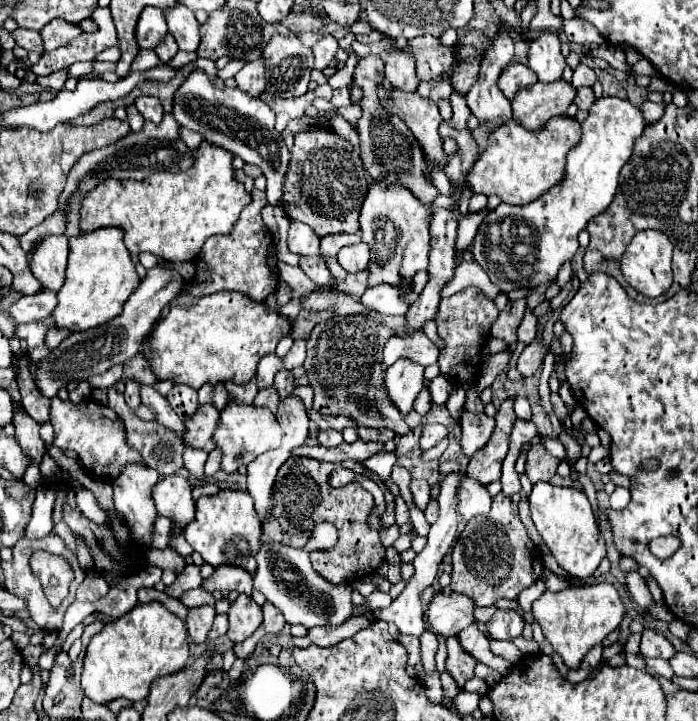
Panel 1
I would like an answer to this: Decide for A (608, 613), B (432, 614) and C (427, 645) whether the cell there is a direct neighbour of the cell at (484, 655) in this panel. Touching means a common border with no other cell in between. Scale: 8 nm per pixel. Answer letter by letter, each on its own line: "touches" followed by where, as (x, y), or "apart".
A: apart
B: touches (466, 626)
C: apart

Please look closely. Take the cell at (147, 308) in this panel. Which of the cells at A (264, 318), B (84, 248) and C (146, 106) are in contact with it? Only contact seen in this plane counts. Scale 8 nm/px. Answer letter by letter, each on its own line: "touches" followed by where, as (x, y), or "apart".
A: touches (156, 323)
B: touches (113, 317)
C: apart

